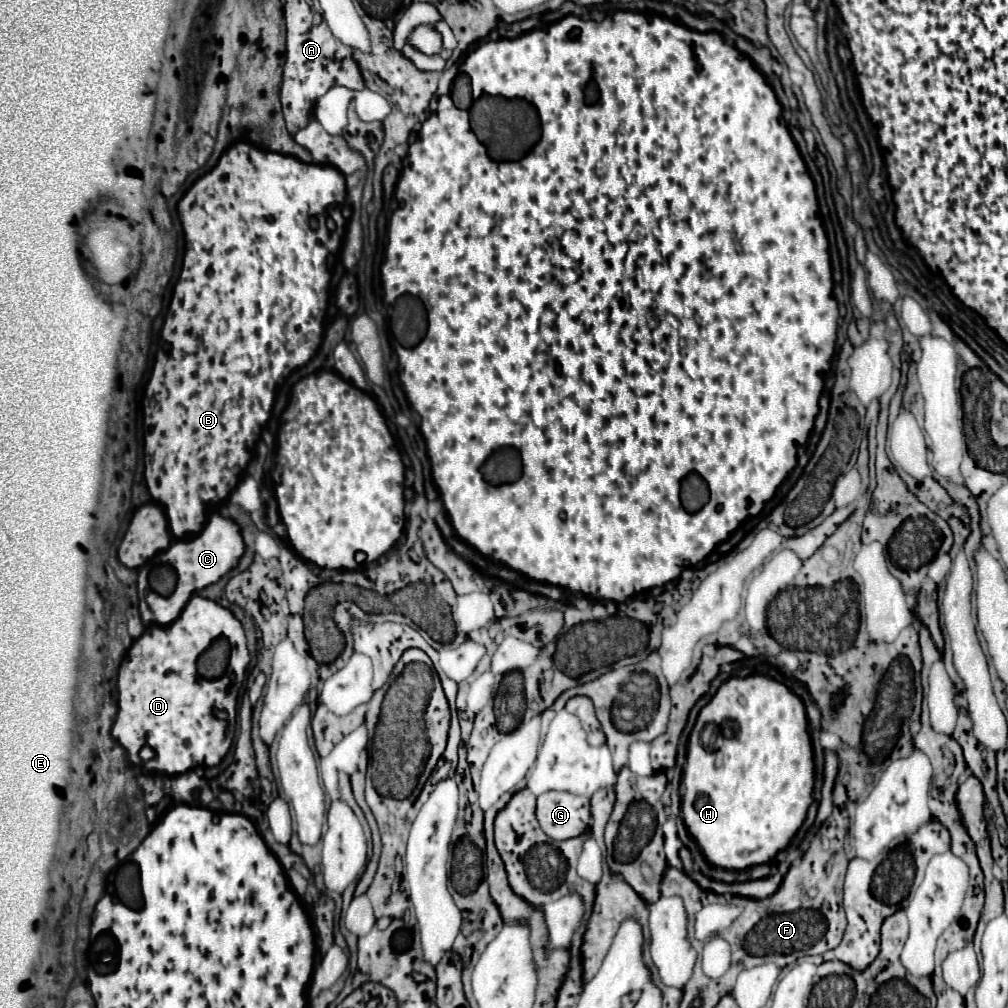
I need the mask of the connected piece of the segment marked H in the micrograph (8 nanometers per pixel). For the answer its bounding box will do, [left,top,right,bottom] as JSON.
[681,674,813,870]

